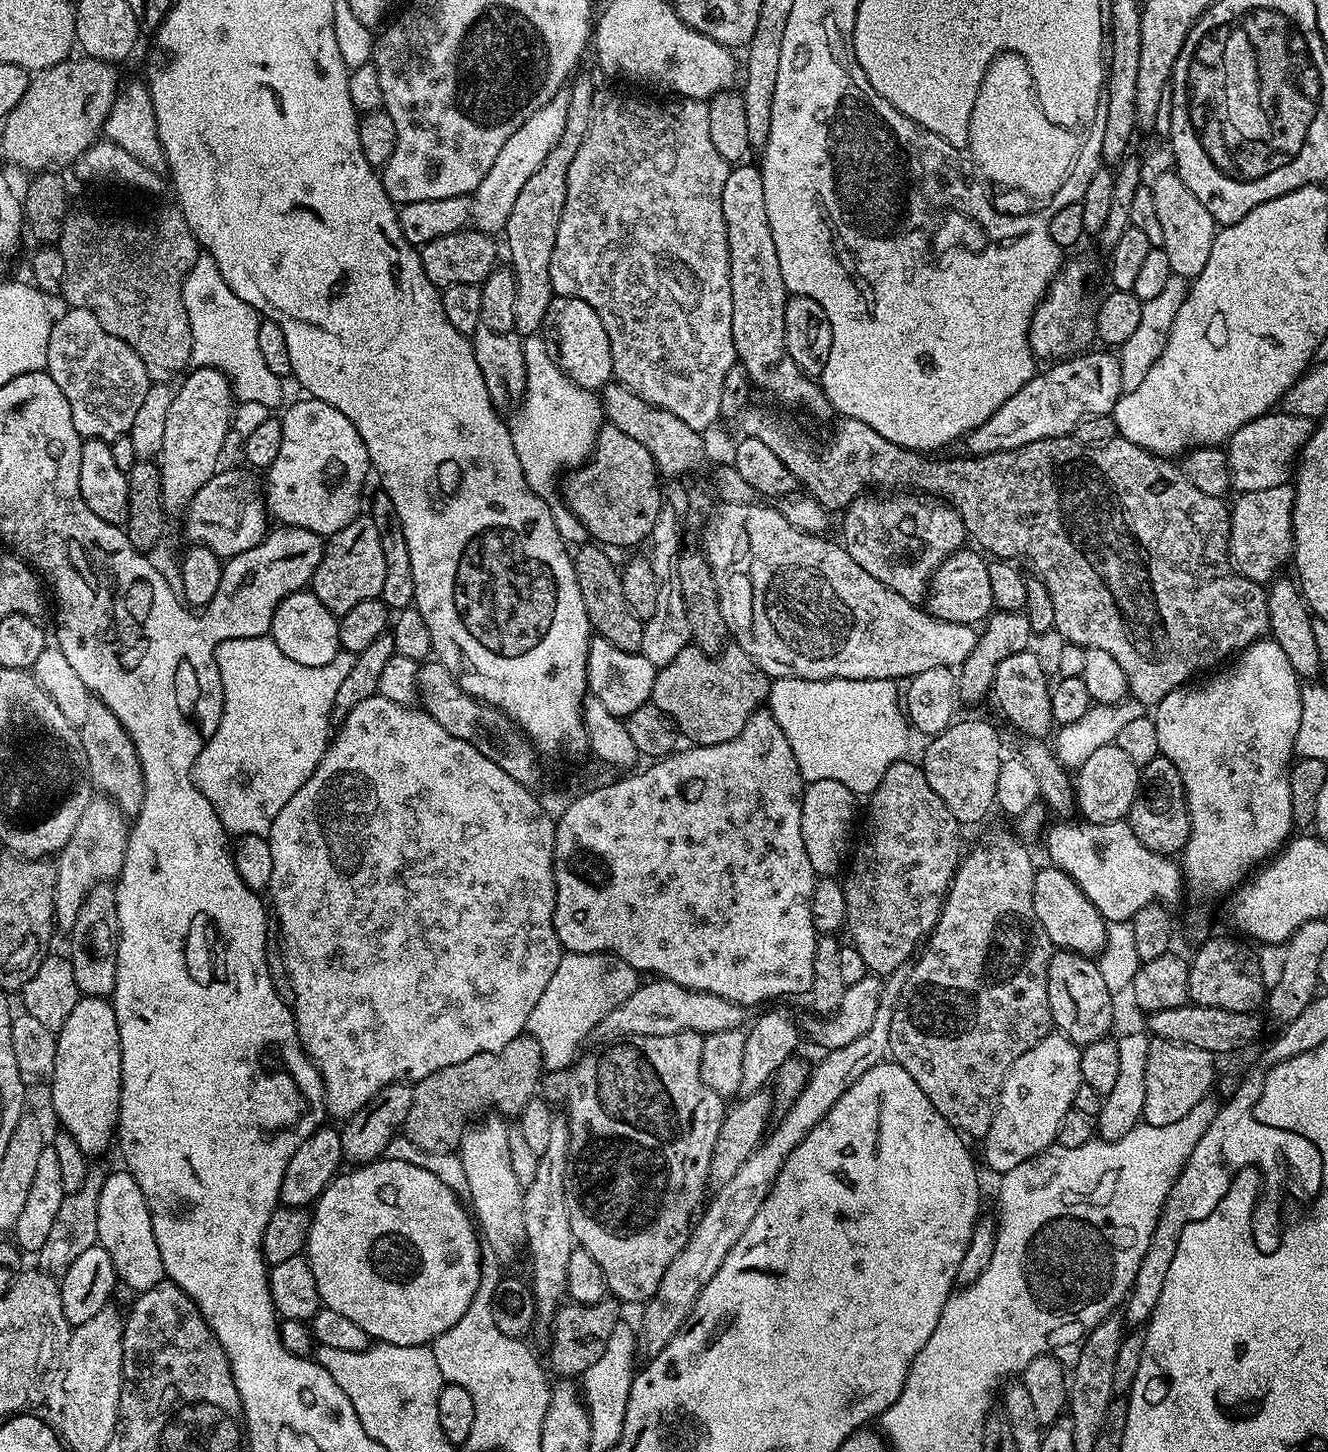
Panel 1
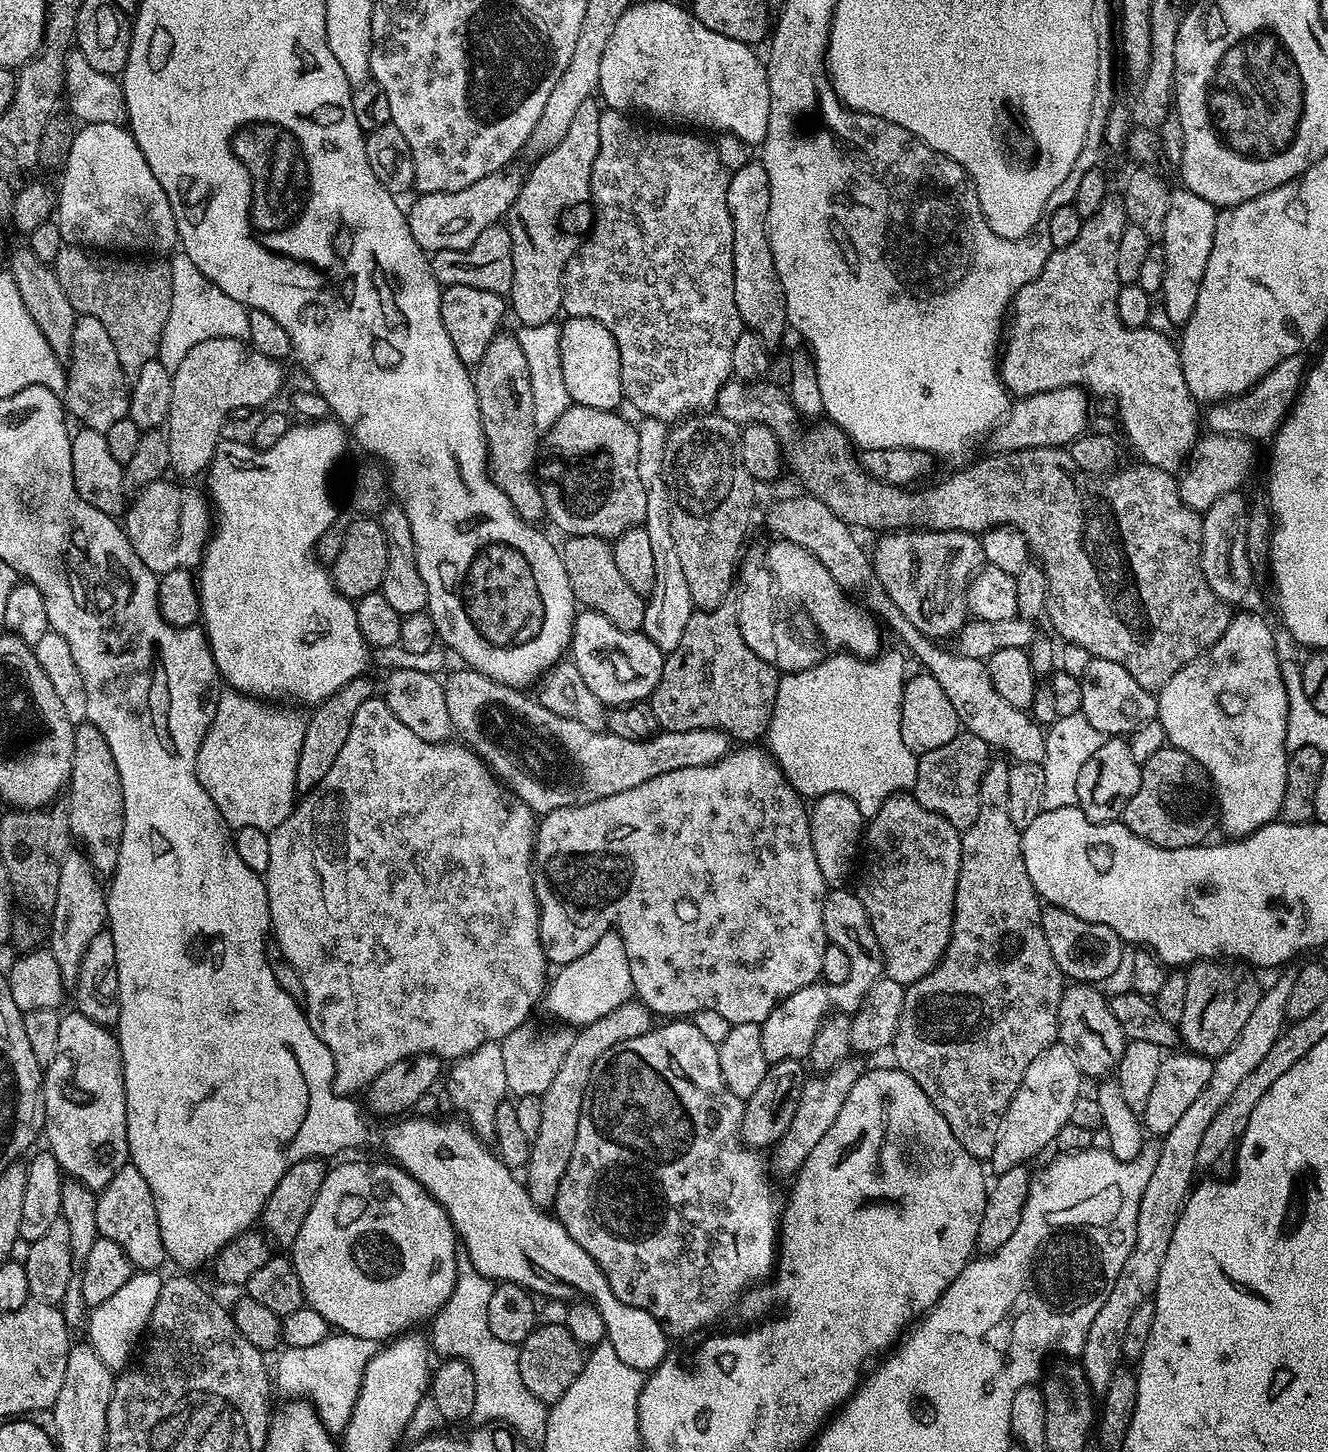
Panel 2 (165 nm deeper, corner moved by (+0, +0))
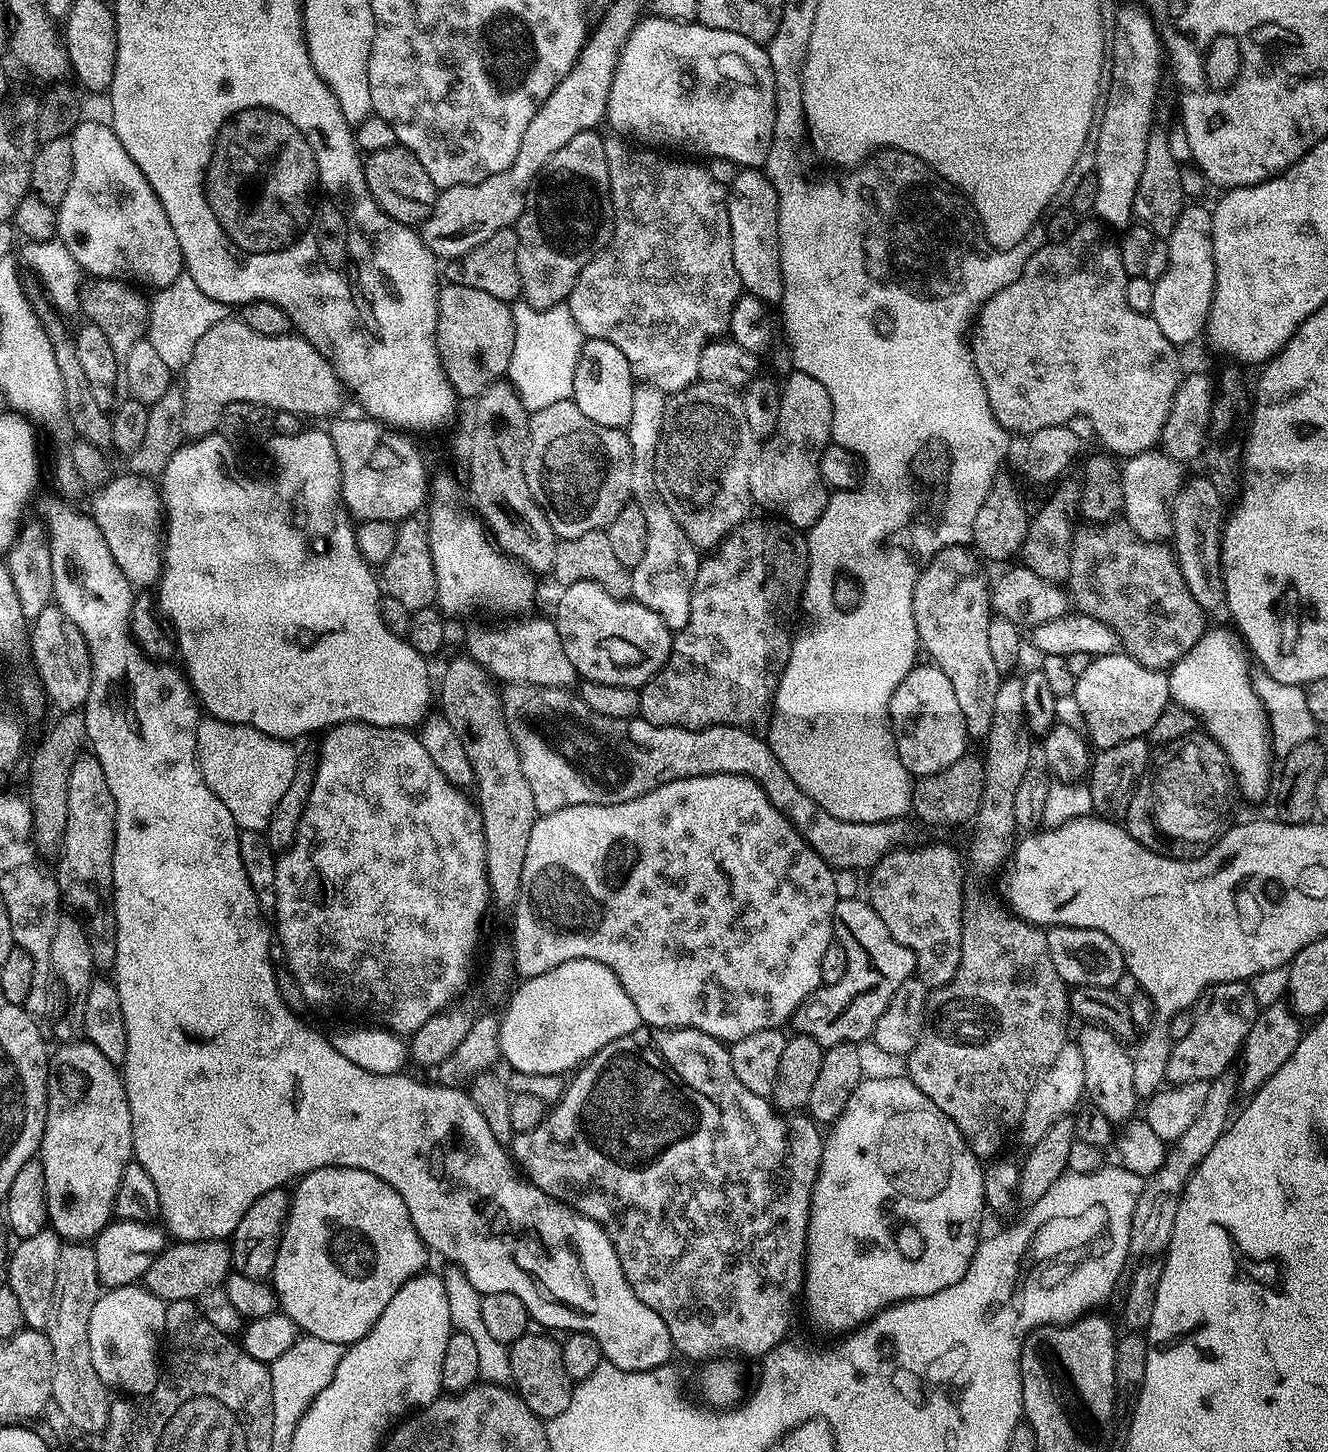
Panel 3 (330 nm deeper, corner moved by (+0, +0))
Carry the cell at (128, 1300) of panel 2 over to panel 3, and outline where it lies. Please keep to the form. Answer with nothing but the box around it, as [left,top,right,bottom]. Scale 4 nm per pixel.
[90,1284,168,1398]

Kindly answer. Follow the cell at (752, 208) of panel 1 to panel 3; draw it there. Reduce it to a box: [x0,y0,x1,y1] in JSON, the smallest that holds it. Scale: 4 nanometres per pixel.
[727,170,784,305]

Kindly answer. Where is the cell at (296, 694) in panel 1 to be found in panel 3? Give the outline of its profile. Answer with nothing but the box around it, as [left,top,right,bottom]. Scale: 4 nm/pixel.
[196,718,298,832]

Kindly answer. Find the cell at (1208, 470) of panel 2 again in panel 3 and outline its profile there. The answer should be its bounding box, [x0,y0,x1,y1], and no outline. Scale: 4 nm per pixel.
[1120,450,1186,542]

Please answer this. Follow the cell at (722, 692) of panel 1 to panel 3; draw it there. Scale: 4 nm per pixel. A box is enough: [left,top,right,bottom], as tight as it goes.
[639,518,808,729]

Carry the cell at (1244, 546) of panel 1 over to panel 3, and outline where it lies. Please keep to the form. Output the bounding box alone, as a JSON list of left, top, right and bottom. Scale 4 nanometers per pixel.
[1170,474,1226,610]

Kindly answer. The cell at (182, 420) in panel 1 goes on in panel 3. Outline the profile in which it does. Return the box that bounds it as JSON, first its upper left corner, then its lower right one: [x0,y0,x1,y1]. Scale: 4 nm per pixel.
[182,318,346,438]

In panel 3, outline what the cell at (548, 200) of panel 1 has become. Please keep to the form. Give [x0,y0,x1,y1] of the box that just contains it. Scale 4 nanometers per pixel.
[515,130,616,308]

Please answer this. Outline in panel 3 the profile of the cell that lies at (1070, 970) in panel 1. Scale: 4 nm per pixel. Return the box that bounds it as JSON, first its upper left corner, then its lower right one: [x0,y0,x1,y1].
[1078,1026,1138,1126]

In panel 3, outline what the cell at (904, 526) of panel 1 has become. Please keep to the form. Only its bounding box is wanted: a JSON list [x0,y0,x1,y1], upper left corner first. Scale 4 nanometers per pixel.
[914,547,1002,741]

